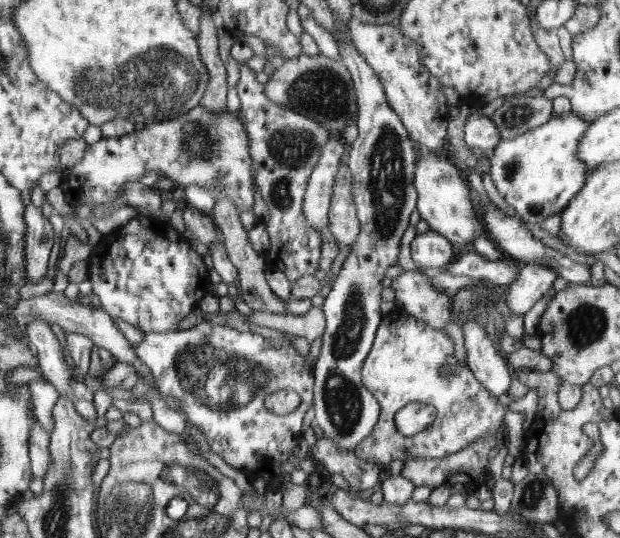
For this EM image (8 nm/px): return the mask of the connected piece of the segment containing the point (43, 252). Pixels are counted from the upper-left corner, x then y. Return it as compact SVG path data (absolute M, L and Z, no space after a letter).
M33 202L26 206L25 208L25 222L26 222L26 245L25 245L25 274L29 276L30 283L37 283L41 279L43 280L46 277L48 271L49 264L49 253L51 252L51 248L53 248L53 239L54 239L54 230L51 224L50 219L45 218L43 216L42 208L37 208Z

